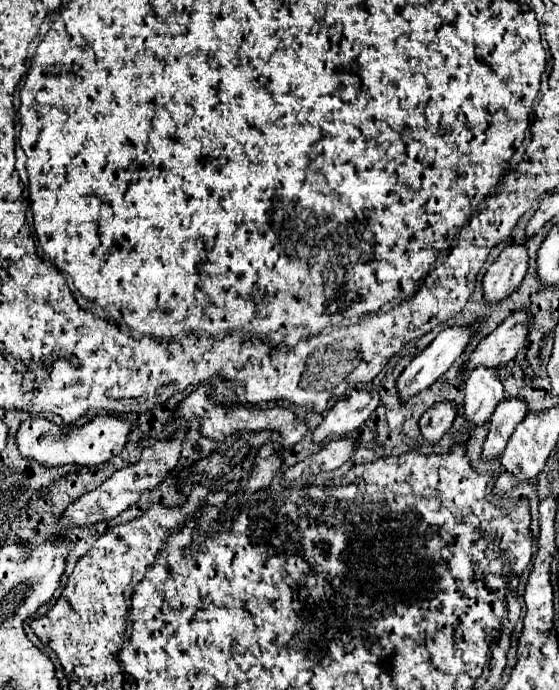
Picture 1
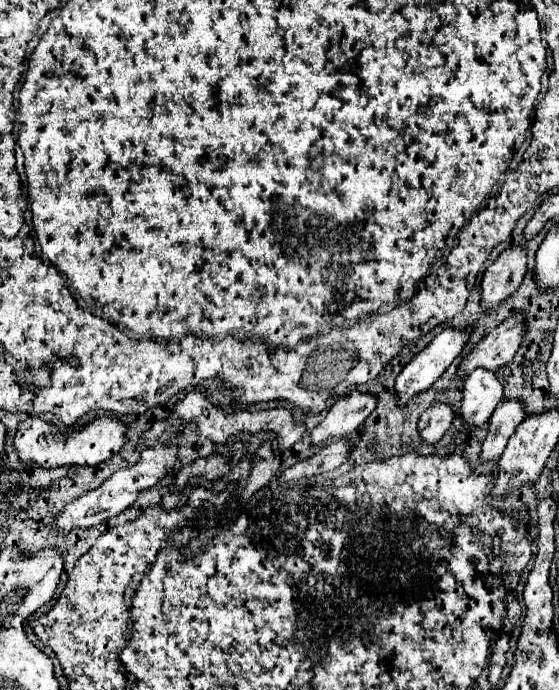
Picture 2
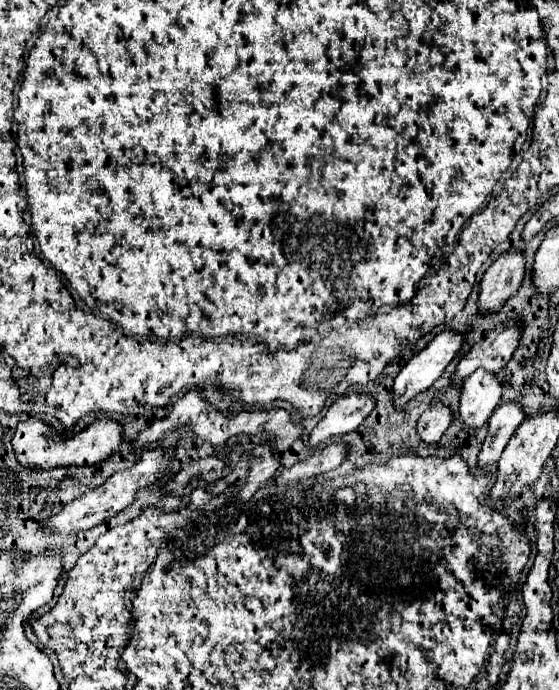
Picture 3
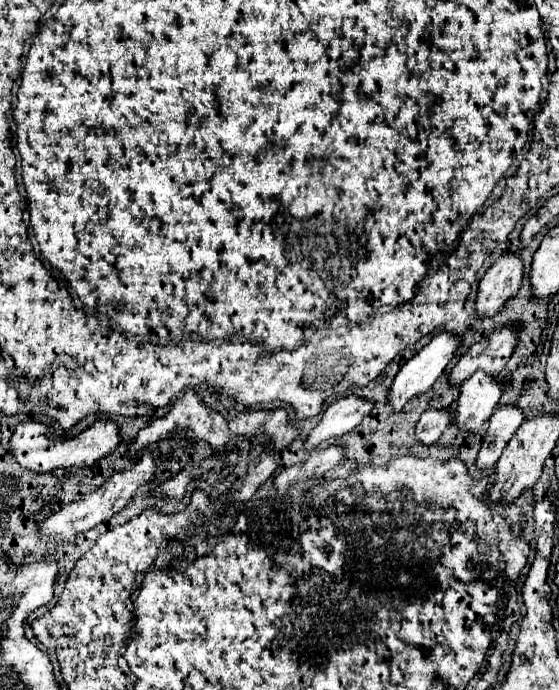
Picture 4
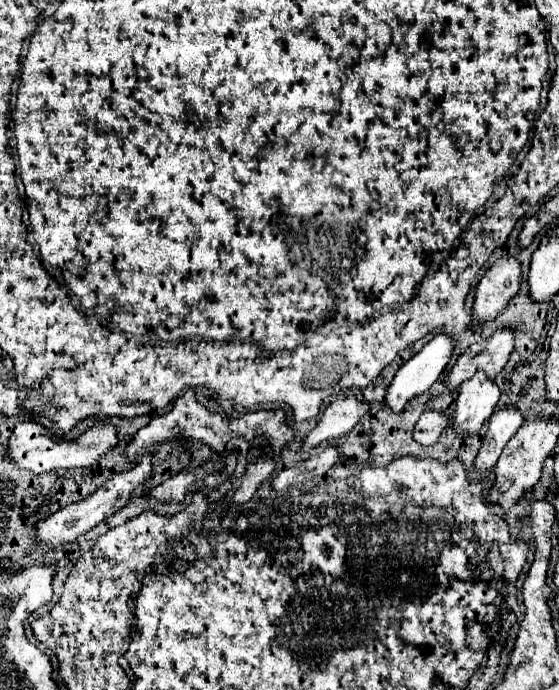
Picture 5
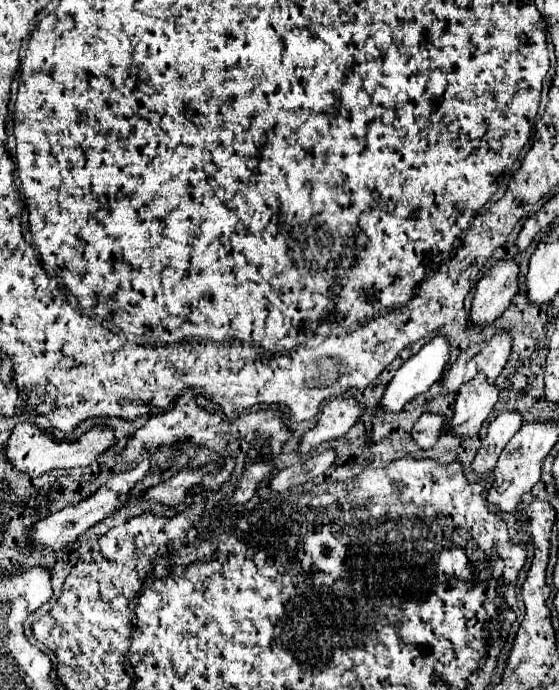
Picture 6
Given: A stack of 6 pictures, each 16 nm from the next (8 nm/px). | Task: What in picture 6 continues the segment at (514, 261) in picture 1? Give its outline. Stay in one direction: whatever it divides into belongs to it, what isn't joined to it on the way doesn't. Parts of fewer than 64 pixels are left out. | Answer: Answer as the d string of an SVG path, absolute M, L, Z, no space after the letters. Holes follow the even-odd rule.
M500 260L490 272L482 276L470 308L470 322L486 328L494 324L510 306L518 292L518 264L514 260Z

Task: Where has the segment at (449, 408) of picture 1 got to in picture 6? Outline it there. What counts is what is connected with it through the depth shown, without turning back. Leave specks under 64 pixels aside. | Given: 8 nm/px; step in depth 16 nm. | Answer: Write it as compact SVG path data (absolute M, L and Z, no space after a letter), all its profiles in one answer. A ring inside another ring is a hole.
M422 414L420 420L414 424L412 430L412 440L420 446L420 448L432 448L442 432L444 426L444 418L438 414Z

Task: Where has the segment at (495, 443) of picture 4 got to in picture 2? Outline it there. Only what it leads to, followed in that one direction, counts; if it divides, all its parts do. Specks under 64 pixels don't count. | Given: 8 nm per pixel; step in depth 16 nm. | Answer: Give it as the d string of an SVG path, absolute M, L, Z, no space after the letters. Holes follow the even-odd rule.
M500 402L496 412L490 418L490 428L488 428L488 436L482 444L482 452L480 452L480 462L488 464L488 462L498 462L510 436L514 434L514 430L518 428L518 424L526 418L524 406L520 402Z

